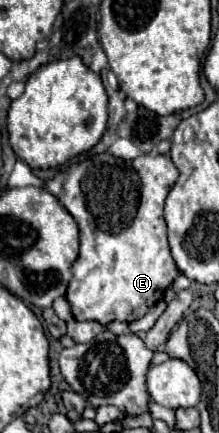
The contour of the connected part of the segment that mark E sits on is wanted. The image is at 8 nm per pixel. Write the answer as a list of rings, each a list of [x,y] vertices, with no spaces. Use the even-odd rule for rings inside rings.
[[[102,153],[72,165],[52,181],[44,183],[44,189],[60,199],[80,227],[80,255],[72,265],[72,283],[66,291],[66,299],[78,321],[98,321],[108,325],[110,321],[140,319],[180,275],[170,255],[164,223],[164,199],[168,189],[176,183],[176,177],[178,169],[168,155],[138,155],[132,161],[120,161],[110,153]]]

